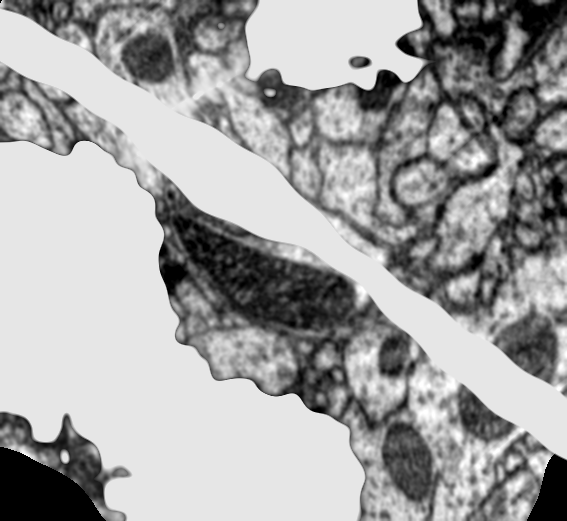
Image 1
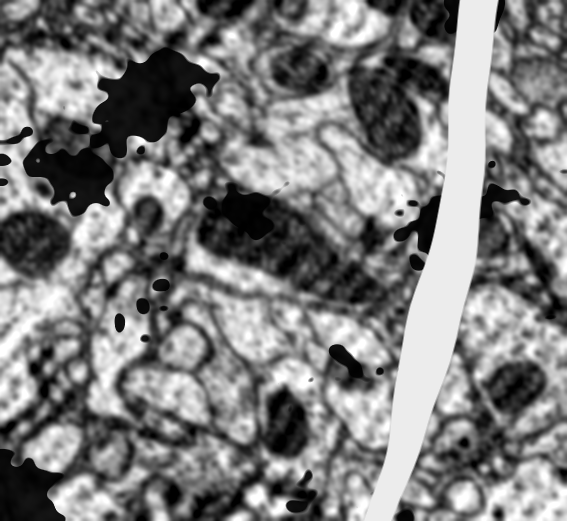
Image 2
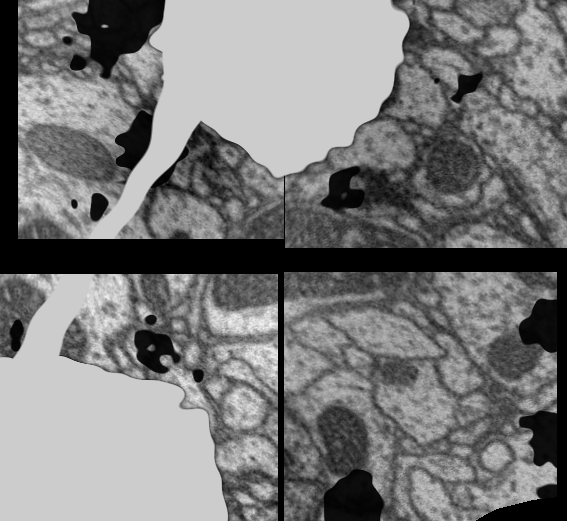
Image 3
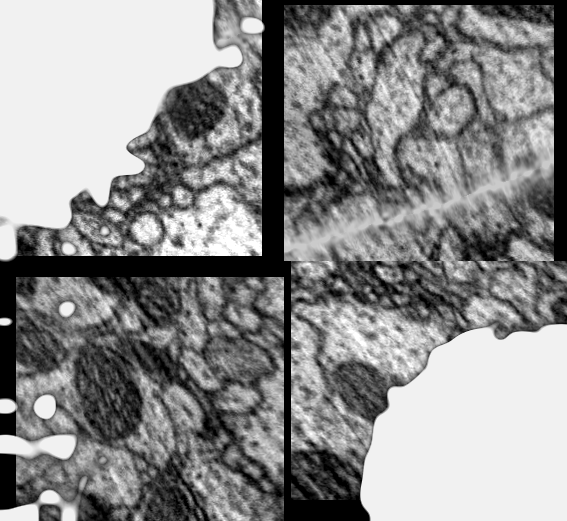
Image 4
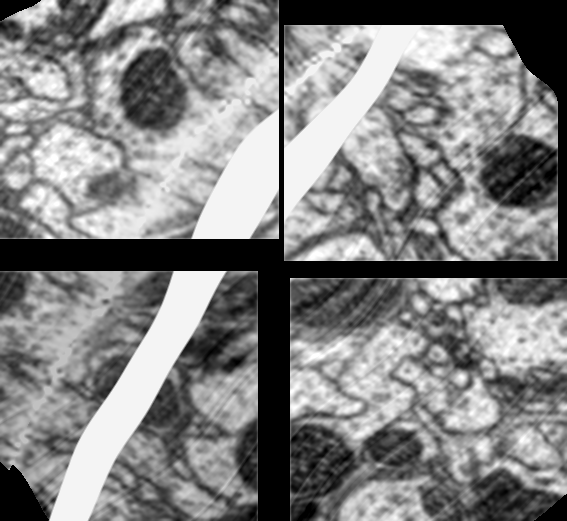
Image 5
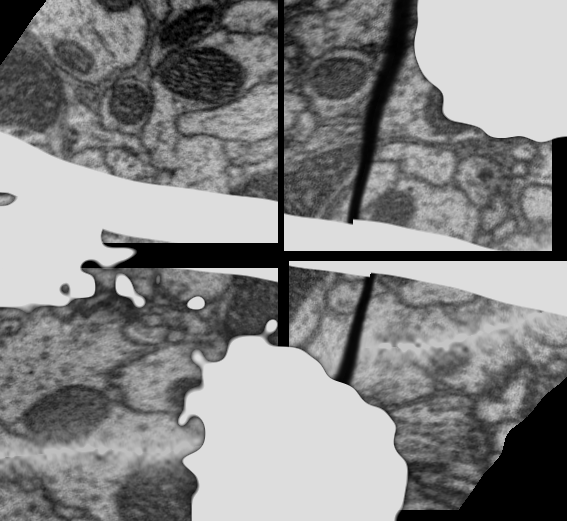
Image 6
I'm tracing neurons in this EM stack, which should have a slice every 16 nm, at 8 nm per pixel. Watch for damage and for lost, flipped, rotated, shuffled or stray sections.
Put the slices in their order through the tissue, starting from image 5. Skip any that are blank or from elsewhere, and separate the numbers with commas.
5, 3, 4, 1, 2, 6

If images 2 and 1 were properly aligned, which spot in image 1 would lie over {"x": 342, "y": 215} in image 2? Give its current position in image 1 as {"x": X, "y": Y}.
{"x": 194, "y": 304}

